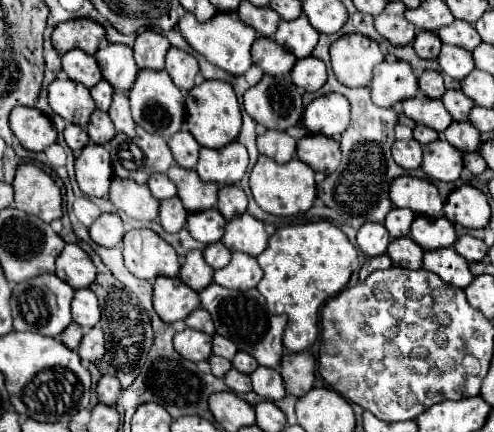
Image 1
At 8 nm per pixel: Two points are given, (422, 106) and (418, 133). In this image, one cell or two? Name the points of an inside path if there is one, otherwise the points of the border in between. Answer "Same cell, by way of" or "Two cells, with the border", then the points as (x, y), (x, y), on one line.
Two cells, with the border (417, 124), (423, 124), (427, 127), (431, 127), (431, 129), (434, 129), (435, 131), (438, 131), (441, 134)

